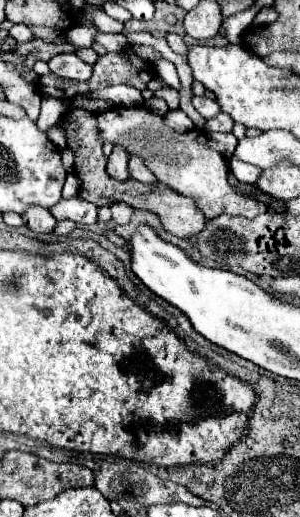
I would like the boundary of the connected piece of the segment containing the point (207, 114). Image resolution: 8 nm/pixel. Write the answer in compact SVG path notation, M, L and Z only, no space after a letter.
M193 97L193 107L195 107L195 109L201 113L201 117L205 117L205 119L211 119L211 117L215 117L215 115L219 113L217 101L207 99L207 97Z

